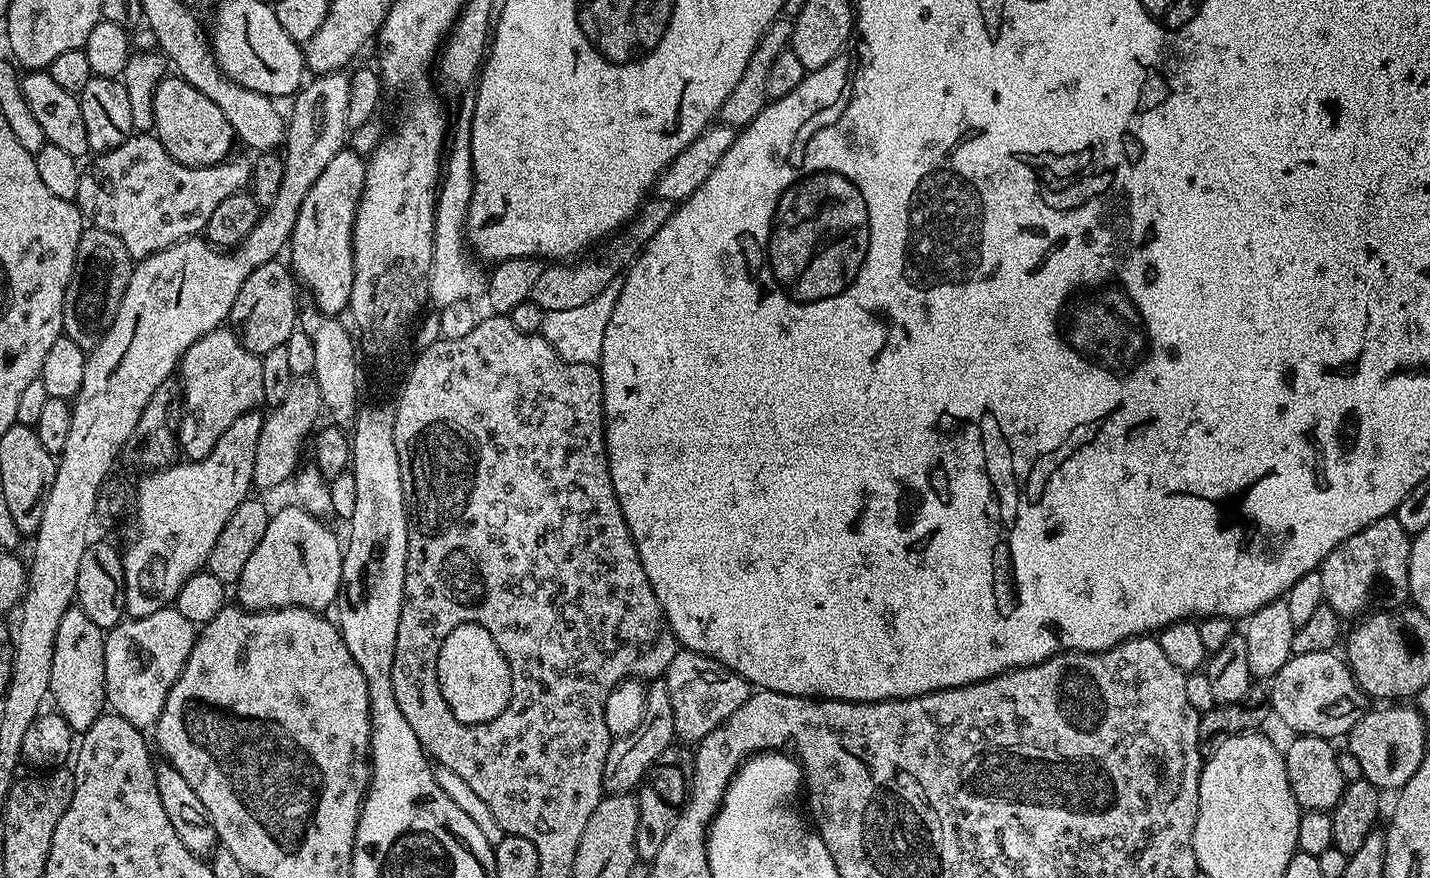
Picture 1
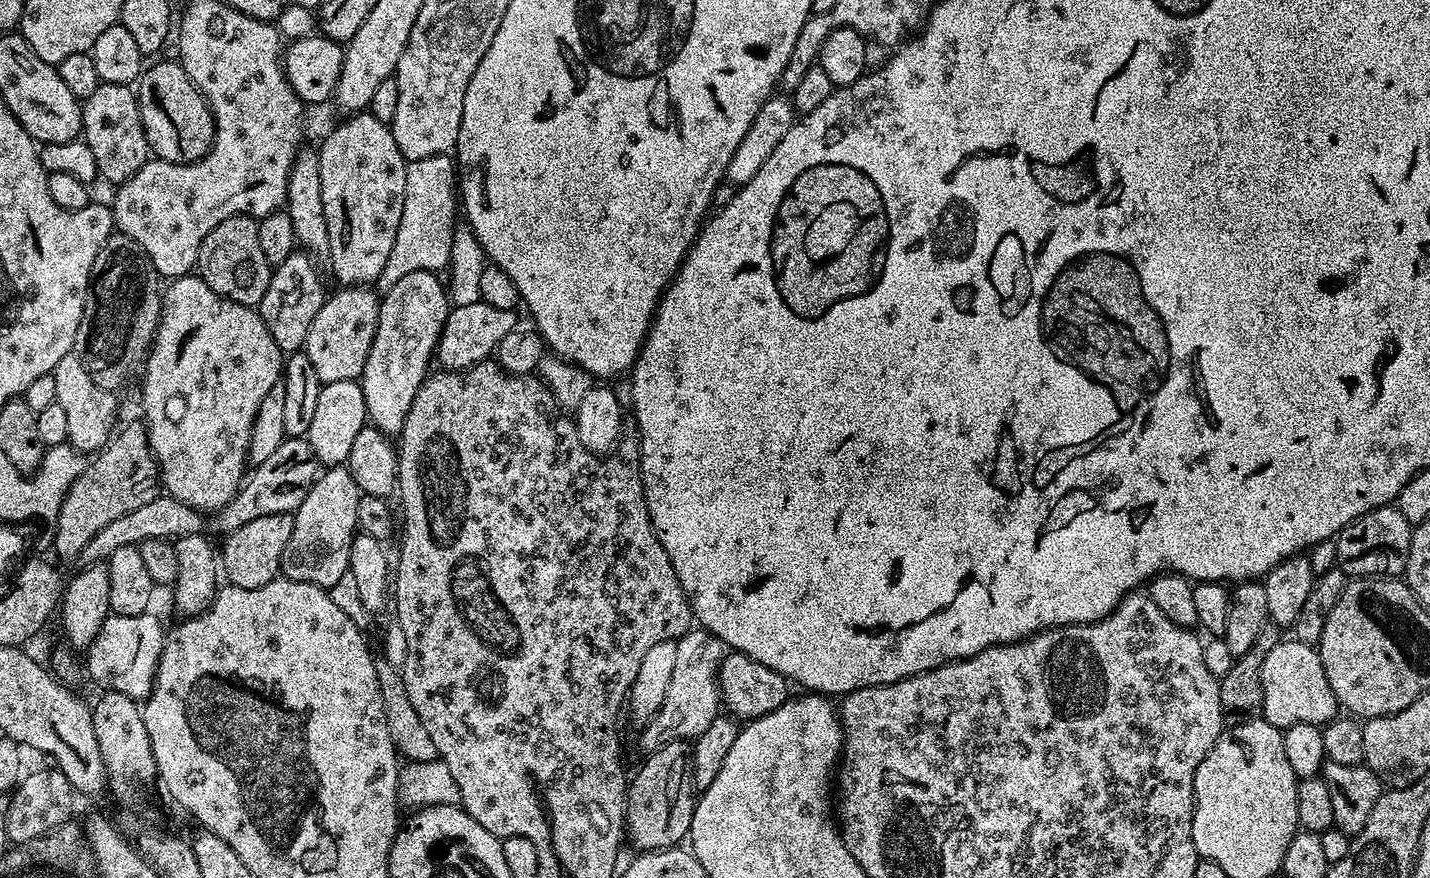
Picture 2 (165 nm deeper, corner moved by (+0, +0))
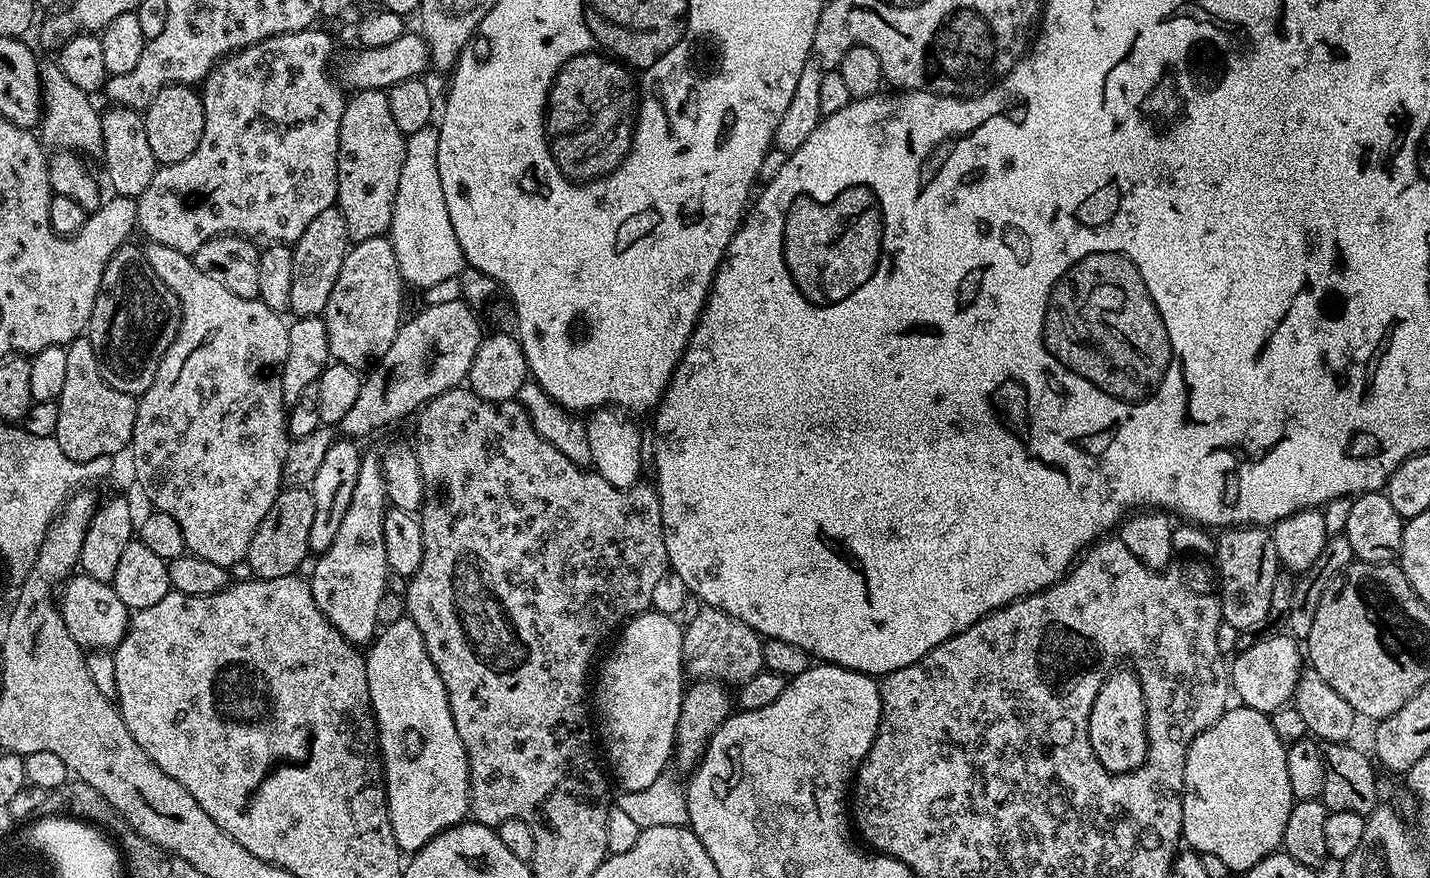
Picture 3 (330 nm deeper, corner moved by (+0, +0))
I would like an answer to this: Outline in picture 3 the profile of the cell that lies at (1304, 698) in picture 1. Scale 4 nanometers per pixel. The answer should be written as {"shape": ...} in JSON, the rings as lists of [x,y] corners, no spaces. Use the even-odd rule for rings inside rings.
{"shape":[[[1287,634],[1281,636],[1268,636],[1265,640],[1257,639],[1250,647],[1237,651],[1230,664],[1230,684],[1240,695],[1239,703],[1246,708],[1253,708],[1265,714],[1276,712],[1279,708],[1285,707],[1295,697],[1296,688],[1300,685],[1302,669],[1300,669],[1300,660],[1302,664],[1302,648],[1300,648],[1295,639]]]}

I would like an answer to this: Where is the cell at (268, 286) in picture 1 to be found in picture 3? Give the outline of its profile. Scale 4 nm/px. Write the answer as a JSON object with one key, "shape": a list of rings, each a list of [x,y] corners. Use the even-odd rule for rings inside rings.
{"shape":[[[335,207],[326,209],[322,214],[318,214],[318,218],[314,218],[314,222],[310,222],[310,226],[306,228],[302,234],[302,238],[297,240],[292,248],[292,257],[294,258],[294,283],[290,286],[290,302],[289,309],[297,317],[320,316],[324,308],[327,306],[327,299],[330,298],[331,291],[334,290],[335,283],[338,281],[339,271],[342,270],[346,253],[346,245],[344,240],[349,239],[348,228],[344,225],[339,211]]]}

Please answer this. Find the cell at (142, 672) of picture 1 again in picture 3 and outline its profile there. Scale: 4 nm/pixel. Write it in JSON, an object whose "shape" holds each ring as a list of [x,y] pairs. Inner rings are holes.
{"shape":[[[76,574],[63,585],[62,591],[58,596],[58,607],[66,630],[85,650],[115,650],[120,647],[125,637],[130,631],[130,610],[118,598],[118,594],[113,590],[111,583],[101,580],[92,580],[83,574]]]}

